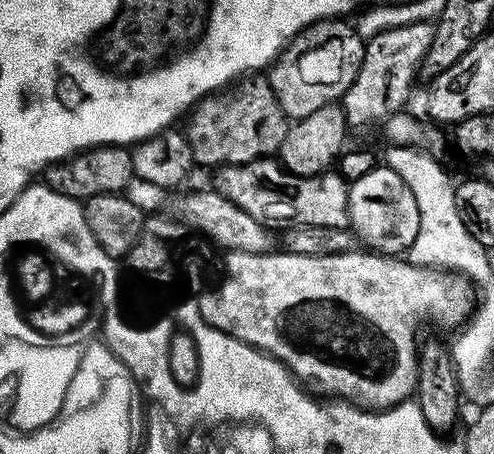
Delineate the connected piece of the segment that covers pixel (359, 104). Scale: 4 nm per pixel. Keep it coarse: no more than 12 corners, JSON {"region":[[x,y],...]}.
{"region":[[425,21],[365,41],[343,98],[350,130],[402,112],[433,42]]}

